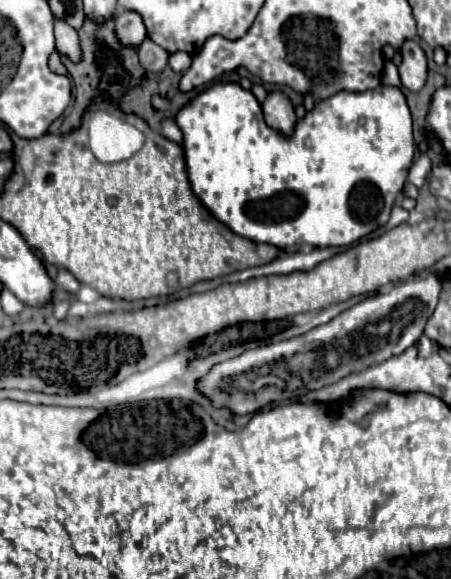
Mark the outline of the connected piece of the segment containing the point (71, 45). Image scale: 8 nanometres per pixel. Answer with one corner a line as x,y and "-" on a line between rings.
56,19
54,21
54,31
56,31
56,51
64,57
68,57
72,63
80,63
82,61
82,49
80,49
80,41
78,41
78,33
66,25
66,21

